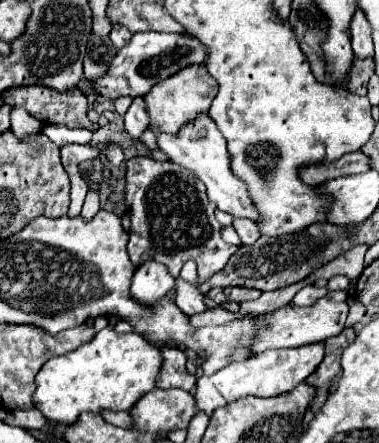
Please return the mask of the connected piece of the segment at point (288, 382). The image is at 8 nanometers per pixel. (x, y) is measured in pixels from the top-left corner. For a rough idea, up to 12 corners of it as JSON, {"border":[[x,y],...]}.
{"border":[[324,344],[262,352],[196,382],[212,416],[244,396],[286,394],[324,358]]}

